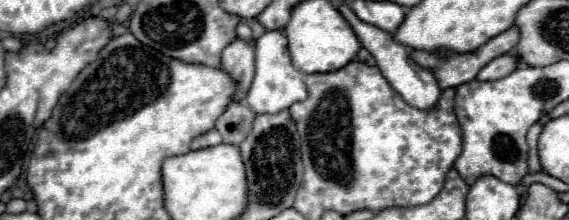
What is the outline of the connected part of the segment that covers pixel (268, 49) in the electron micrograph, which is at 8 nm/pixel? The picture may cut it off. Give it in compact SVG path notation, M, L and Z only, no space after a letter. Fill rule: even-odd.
M265 31L257 39L255 47L255 77L253 83L245 95L245 103L257 113L277 113L283 109L289 109L293 103L307 99L307 87L305 87L305 75L297 71L291 63L289 49L287 49L287 37L283 31Z

